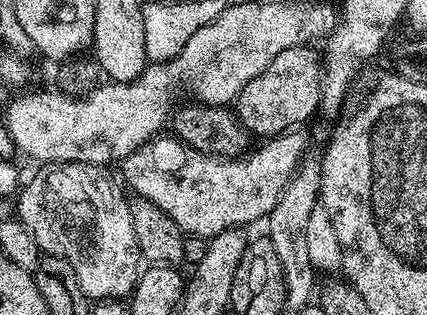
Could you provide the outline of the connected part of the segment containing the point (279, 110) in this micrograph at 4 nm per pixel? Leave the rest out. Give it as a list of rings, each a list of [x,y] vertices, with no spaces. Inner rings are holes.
[[[301,46],[282,50],[274,62],[258,78],[250,78],[246,86],[237,94],[234,101],[234,116],[245,132],[256,138],[271,138],[281,135],[297,126],[304,126],[308,119],[317,115],[320,106],[320,86],[322,83],[321,57],[315,52],[315,47]]]

